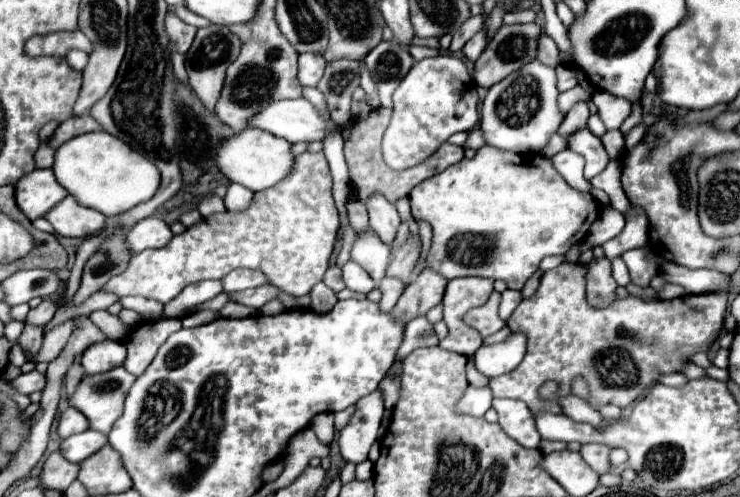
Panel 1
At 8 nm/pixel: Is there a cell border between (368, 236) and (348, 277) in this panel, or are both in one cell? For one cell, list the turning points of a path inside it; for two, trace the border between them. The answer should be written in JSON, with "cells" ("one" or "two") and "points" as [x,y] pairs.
{"cells":"two","points":[[351,259],[352,262],[358,263],[363,267],[373,281],[378,282]]}

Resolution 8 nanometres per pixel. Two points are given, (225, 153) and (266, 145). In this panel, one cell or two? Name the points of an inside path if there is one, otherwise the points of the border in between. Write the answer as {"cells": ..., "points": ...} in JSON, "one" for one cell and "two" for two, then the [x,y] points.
{"cells":"one","points":[[246,150]]}

